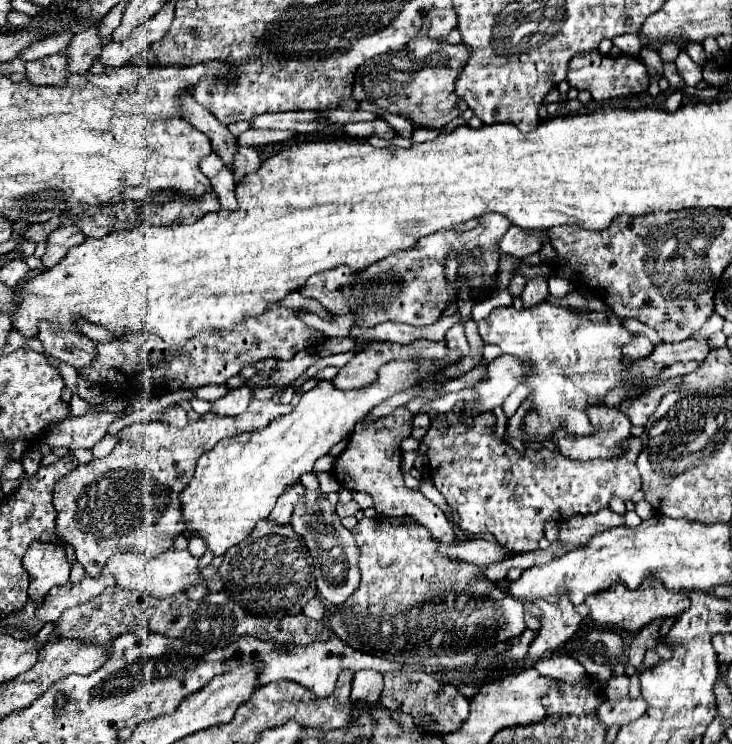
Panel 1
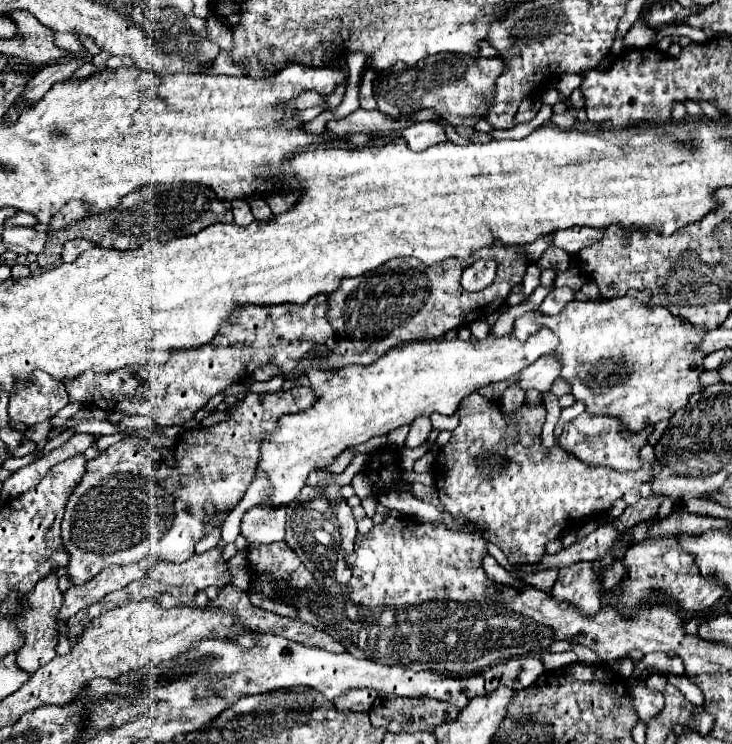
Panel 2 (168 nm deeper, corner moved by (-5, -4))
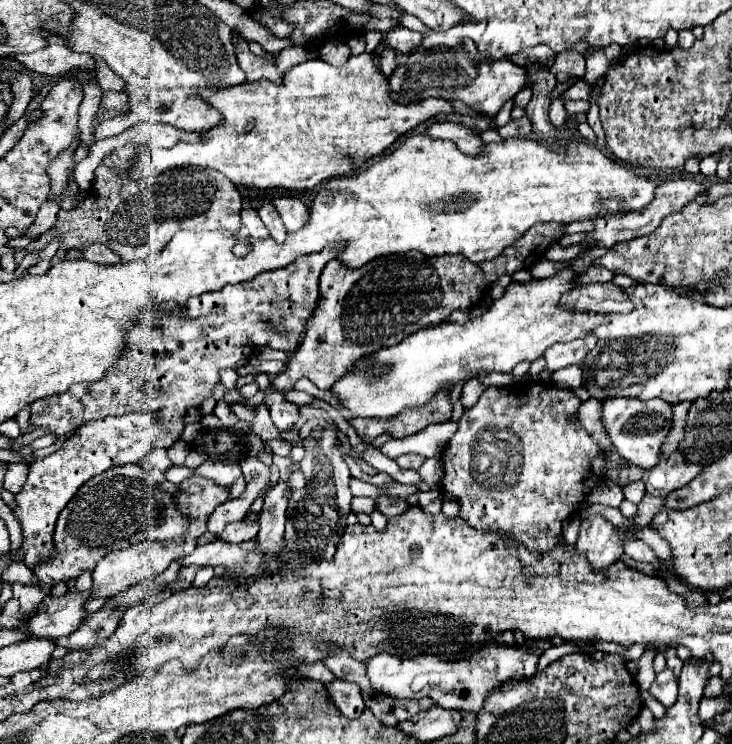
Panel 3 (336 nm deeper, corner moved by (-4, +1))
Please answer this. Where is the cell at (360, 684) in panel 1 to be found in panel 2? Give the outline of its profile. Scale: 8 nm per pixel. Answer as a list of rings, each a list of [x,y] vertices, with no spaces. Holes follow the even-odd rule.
[[[357,689],[357,691],[349,691],[349,693],[341,695],[341,697],[337,697],[333,701],[333,705],[335,705],[337,711],[343,711],[343,713],[347,713],[347,711],[359,713],[359,711],[369,711],[375,697],[377,697],[375,691]]]

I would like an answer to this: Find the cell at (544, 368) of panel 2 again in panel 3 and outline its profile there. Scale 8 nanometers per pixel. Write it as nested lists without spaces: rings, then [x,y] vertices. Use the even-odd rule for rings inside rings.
[[[592,334],[572,340],[572,342],[562,342],[562,344],[554,344],[544,352],[544,360],[546,360],[546,370],[548,372],[556,372],[560,368],[566,368],[570,364],[580,364],[582,358],[596,346],[596,338],[592,338]]]

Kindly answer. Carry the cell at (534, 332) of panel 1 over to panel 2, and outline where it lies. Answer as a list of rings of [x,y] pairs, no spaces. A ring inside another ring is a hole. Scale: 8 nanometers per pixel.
[[[629,289],[627,295],[617,299],[603,301],[571,301],[559,315],[543,315],[541,311],[527,313],[515,321],[513,335],[517,339],[527,339],[531,333],[539,331],[539,327],[551,327],[551,331],[559,337],[559,353],[563,361],[561,377],[565,377],[571,385],[571,393],[577,401],[587,405],[589,413],[595,415],[611,415],[617,417],[629,431],[641,431],[647,425],[655,425],[661,419],[669,419],[689,403],[689,397],[703,391],[701,373],[705,371],[701,355],[701,339],[705,331],[697,331],[685,319],[673,317],[661,305],[649,305],[651,291],[635,291]]]

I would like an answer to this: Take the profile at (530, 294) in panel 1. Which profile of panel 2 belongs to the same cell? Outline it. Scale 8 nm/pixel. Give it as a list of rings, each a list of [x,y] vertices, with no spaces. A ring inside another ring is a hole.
[[[559,287],[559,289],[553,289],[549,293],[549,297],[541,303],[539,311],[545,313],[545,315],[555,315],[555,313],[561,313],[561,309],[565,309],[565,303],[573,301],[575,299],[575,291],[569,289],[569,287]]]

